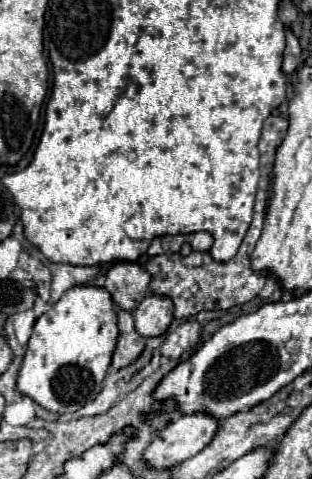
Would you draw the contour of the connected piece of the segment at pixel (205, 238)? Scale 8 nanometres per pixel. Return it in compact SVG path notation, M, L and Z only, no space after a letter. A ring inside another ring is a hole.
M195 232L187 236L187 242L193 246L193 250L209 250L213 246L213 236L209 232Z

